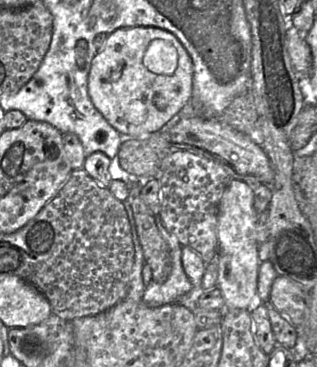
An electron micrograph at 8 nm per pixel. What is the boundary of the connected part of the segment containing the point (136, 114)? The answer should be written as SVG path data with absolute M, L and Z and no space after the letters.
M155 27L112 32L103 50L93 58L88 75L88 93L94 106L124 138L150 135L172 126L188 108L192 91L193 63L188 52L172 33Z

